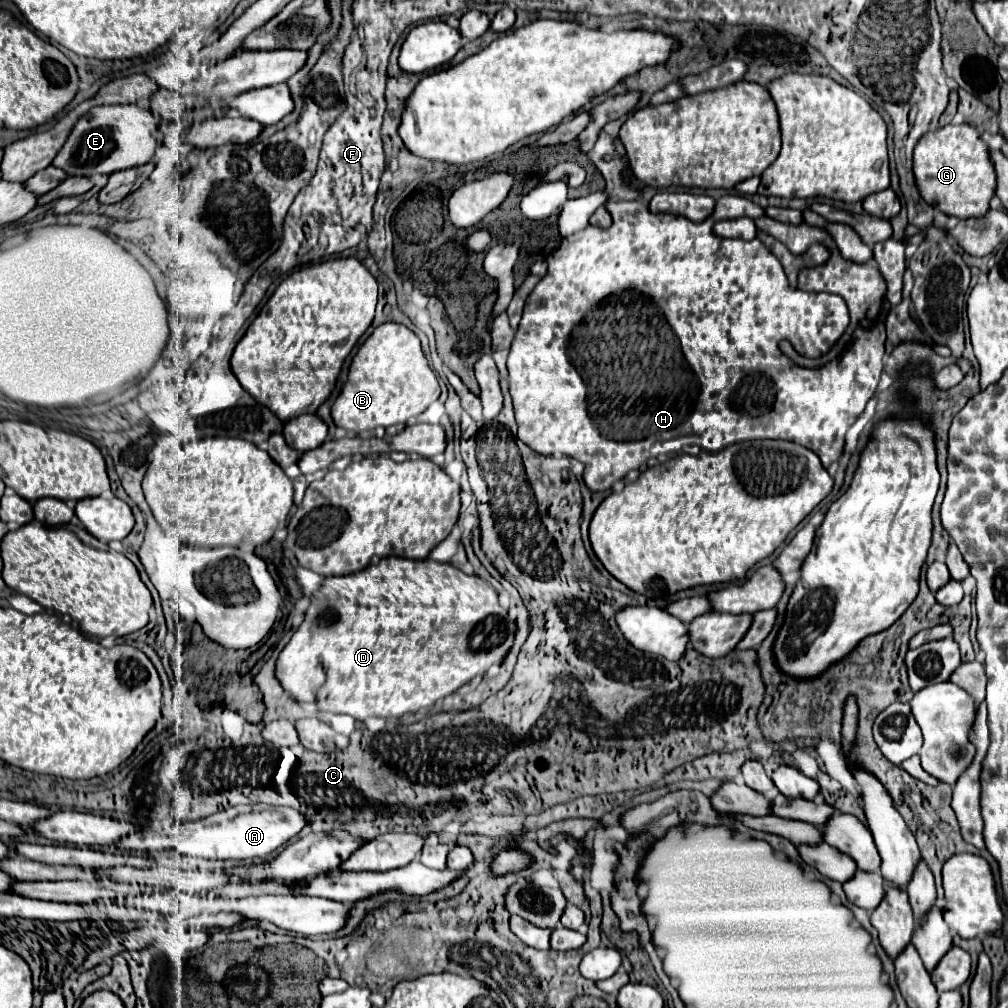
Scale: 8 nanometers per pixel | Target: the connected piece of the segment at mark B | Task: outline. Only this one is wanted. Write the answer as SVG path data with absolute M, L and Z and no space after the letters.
M386 322L386 324L380 324L368 336L368 340L360 346L356 356L352 358L348 380L346 380L340 396L336 398L336 402L332 406L332 418L334 418L336 426L340 426L348 432L374 430L378 426L386 428L392 424L404 424L412 416L422 414L434 400L438 400L438 396L440 396L440 384L438 384L434 370L428 364L428 358L422 352L419 338L412 330L408 330L402 324Z

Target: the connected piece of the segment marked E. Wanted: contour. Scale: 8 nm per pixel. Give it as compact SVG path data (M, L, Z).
M108 104L94 106L72 128L64 148L54 158L54 166L68 172L68 176L92 176L112 174L128 170L140 164L148 164L160 146L158 126L162 120L154 120L144 106L138 104Z

